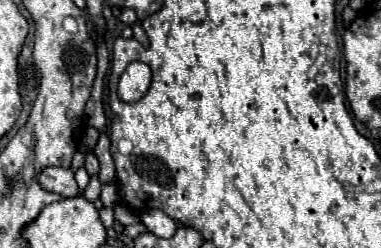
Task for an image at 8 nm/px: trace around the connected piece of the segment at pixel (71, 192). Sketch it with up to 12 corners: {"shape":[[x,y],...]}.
{"shape":[[45,168],[39,184],[63,198],[79,194],[75,172]]}

